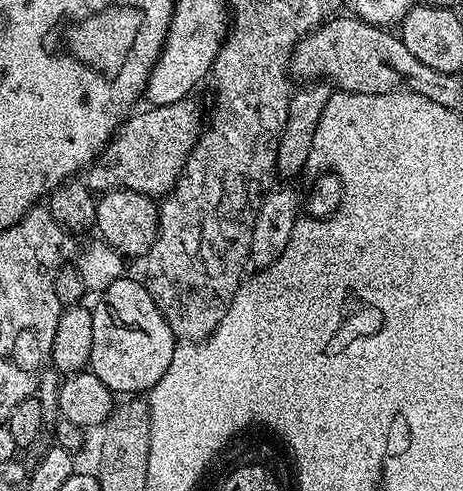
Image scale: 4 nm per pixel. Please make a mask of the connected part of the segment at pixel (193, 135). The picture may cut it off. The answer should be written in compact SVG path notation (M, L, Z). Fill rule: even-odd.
M188 99L168 105L151 105L144 113L132 112L116 129L115 136L108 141L107 147L100 149L94 161L87 166L85 170L87 188L96 194L108 193L111 189L128 189L144 193L152 199L159 199L170 193L201 132L201 113L199 117L199 109L193 102L194 100Z

